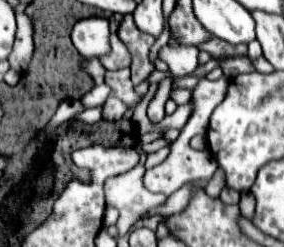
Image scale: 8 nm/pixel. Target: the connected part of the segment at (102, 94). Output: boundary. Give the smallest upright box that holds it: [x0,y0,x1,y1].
[81,83,111,109]

